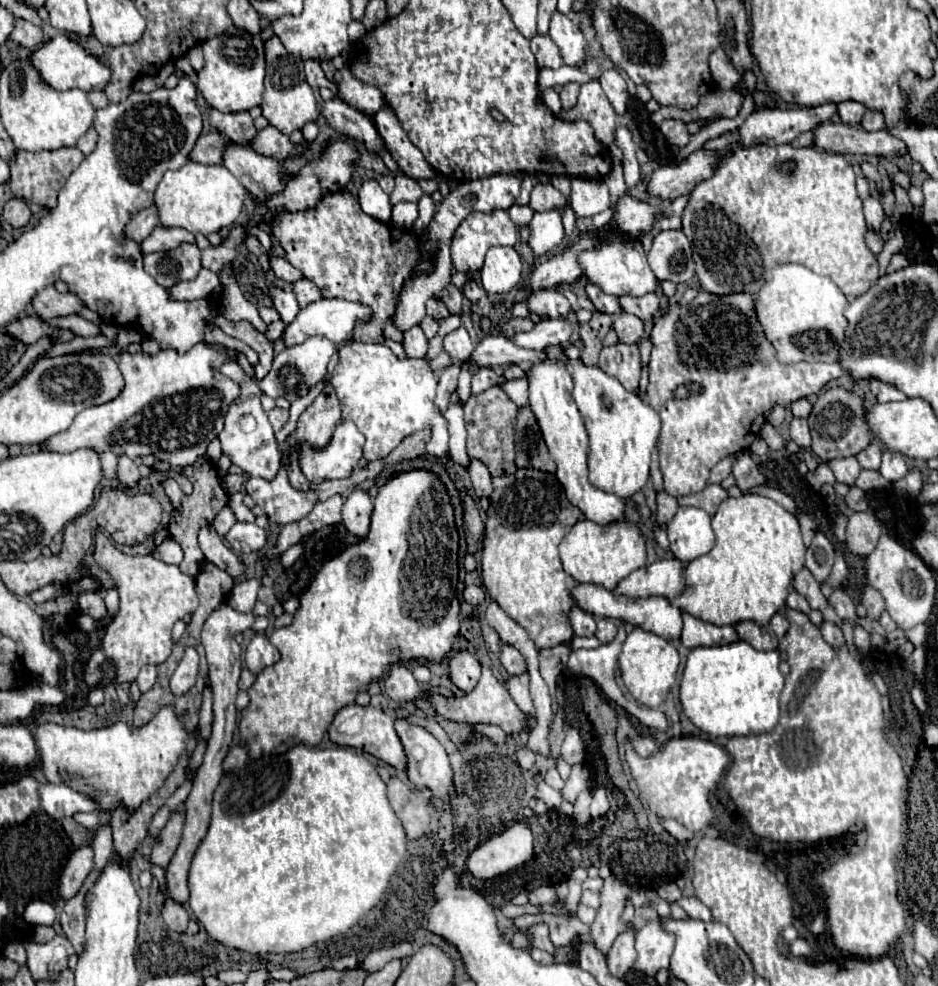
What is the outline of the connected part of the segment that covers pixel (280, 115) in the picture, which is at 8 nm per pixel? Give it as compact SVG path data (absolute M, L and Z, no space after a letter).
M279 38L265 40L265 58L267 58L267 74L265 74L265 90L263 90L261 108L269 124L281 130L283 134L291 134L295 128L303 128L303 124L315 122L317 104L315 104L313 90L305 80L303 60L293 54L287 54Z

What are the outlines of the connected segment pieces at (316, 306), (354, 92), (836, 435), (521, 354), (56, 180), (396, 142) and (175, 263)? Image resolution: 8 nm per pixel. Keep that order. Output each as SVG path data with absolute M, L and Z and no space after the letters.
M331 298L331 300L319 300L319 302L311 302L311 306L305 306L299 310L299 314L295 316L295 322L285 324L281 342L289 348L289 346L297 346L301 342L305 342L311 336L325 336L329 338L333 344L341 344L343 340L347 340L353 332L353 326L357 320L367 322L371 318L371 310L363 304L357 302L347 302L347 300L339 300L339 298Z
M341 68L335 72L333 76L335 84L337 84L337 98L343 100L345 104L349 104L351 108L357 108L359 112L373 116L381 106L383 106L383 96L375 86L363 84L361 80L357 80L349 68Z
M829 388L827 392L823 392L817 398L817 402L813 404L813 410L809 414L809 428L811 428L811 438L813 438L811 450L823 462L829 462L833 458L857 456L871 442L871 432L865 422L863 400L843 388Z
M485 336L481 340L481 344L473 350L471 354L473 362L477 366L497 366L497 364L517 364L523 370L529 370L531 366L535 366L537 362L541 362L545 358L543 352L535 352L535 350L525 350L515 346L511 340L503 338L503 336Z
M65 146L59 150L51 150L51 152L25 152L19 150L19 154L15 154L15 162L9 162L11 168L11 192L17 198L23 198L25 202L33 202L45 208L55 208L57 202L57 194L59 190L65 186L65 180L69 178L69 174L81 164L83 160L83 152L75 146Z
M383 106L383 110L379 110L373 116L373 122L379 136L385 142L385 148L389 150L389 154L393 156L393 160L397 162L403 174L415 180L429 180L435 176L433 166L423 158L421 150L411 144L411 140L407 138L405 130L399 126L399 120L395 118L389 106Z
M179 244L169 252L151 252L143 256L143 268L161 286L171 288L183 280L195 280L201 270L201 252L195 244Z

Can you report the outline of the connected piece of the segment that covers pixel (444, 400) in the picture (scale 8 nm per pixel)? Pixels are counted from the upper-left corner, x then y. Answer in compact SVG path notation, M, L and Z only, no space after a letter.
M449 366L443 370L441 378L439 378L439 386L437 386L437 406L445 412L447 404L449 404L449 396L451 392L455 392L457 388L457 376L459 376L459 366Z

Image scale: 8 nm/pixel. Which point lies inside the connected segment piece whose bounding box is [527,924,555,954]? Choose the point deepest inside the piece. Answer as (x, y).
(540, 934)

